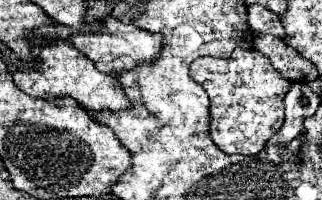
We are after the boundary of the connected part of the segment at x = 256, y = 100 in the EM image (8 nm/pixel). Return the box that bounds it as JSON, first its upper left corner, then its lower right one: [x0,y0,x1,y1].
[190,49,290,155]

